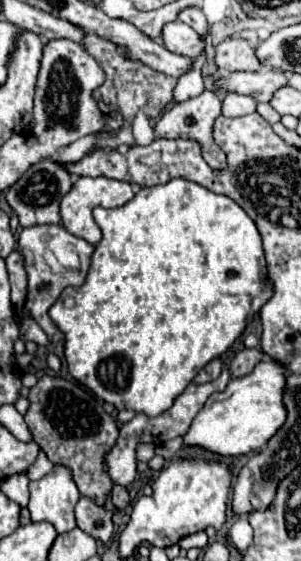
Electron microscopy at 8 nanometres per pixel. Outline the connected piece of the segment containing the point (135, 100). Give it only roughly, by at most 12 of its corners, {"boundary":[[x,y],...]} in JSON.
{"boundary":[[85,33],[83,47],[105,71],[95,89],[103,115],[129,125],[171,103],[175,77],[127,59]]}

